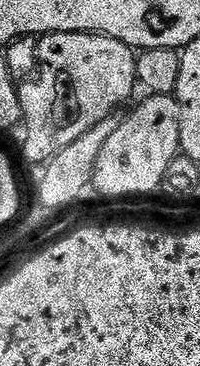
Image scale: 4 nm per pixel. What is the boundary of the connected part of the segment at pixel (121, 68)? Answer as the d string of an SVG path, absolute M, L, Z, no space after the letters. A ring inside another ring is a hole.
M72 31L71 33L55 33L54 35L40 36L37 44L37 62L39 64L39 74L36 76L37 83L29 83L26 87L20 88L21 93L21 109L23 112L23 128L25 127L25 155L33 163L38 165L44 164L53 158L53 154L61 151L67 145L71 145L71 141L79 141L79 137L83 137L83 133L87 133L87 129L91 129L91 125L99 125L99 121L103 121L103 117L114 114L129 98L133 95L133 90L138 90L137 81L137 55L134 48L129 47L123 41L112 39L109 35L99 35L92 31Z

